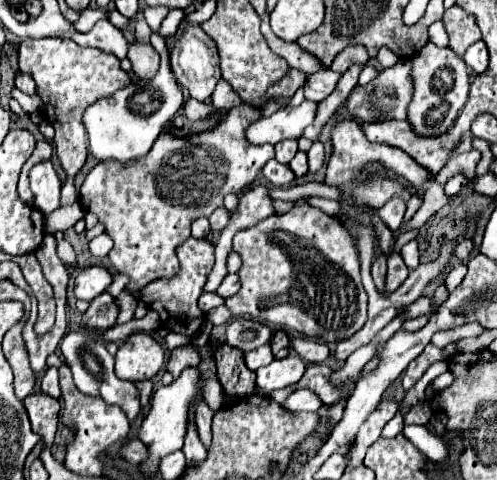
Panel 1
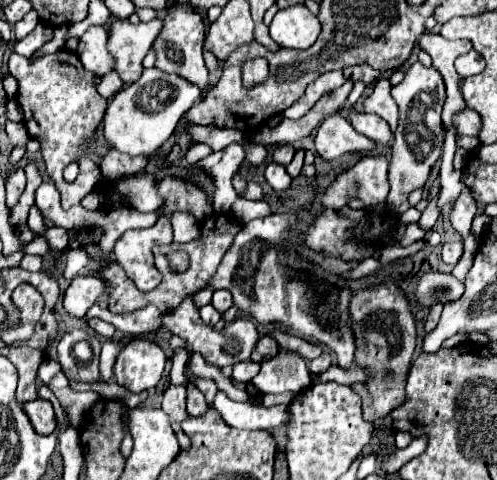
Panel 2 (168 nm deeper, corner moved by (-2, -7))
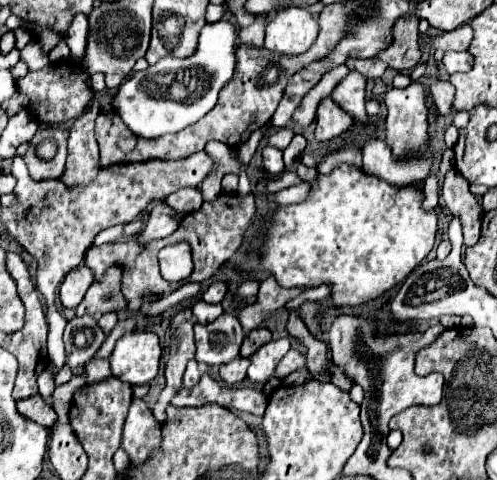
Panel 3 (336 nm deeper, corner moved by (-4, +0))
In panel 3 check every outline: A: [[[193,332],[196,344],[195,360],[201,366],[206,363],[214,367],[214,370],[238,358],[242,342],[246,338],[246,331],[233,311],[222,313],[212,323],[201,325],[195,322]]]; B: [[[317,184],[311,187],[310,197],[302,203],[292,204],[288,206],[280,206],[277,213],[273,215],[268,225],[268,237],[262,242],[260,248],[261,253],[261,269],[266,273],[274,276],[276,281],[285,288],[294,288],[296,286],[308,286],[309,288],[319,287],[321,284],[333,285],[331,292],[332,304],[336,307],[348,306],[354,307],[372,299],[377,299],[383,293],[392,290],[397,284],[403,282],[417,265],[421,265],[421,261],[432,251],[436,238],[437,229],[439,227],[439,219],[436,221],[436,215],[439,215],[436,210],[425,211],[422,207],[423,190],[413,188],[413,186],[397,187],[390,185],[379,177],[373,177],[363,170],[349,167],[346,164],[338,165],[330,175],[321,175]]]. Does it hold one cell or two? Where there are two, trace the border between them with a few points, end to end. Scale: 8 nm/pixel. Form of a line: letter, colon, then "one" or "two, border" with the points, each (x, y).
A: one
B: one

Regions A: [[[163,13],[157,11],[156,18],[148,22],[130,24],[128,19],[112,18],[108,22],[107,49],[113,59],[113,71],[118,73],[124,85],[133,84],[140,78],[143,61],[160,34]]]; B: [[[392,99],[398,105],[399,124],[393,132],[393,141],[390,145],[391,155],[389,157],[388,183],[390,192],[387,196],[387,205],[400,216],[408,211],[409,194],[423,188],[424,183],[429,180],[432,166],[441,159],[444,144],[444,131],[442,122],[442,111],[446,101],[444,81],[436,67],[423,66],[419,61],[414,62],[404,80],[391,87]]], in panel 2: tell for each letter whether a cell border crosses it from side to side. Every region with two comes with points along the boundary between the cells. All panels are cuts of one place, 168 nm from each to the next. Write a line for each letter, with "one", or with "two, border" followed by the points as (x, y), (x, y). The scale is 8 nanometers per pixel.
A: one
B: one

